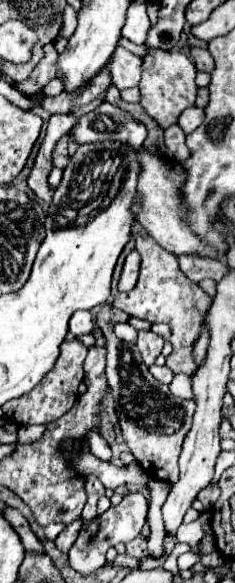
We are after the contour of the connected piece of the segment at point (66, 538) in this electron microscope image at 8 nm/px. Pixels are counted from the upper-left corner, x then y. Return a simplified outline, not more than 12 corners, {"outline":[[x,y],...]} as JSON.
{"outline":[[82,519],[67,526],[57,538],[55,546],[67,554],[78,537]]}

